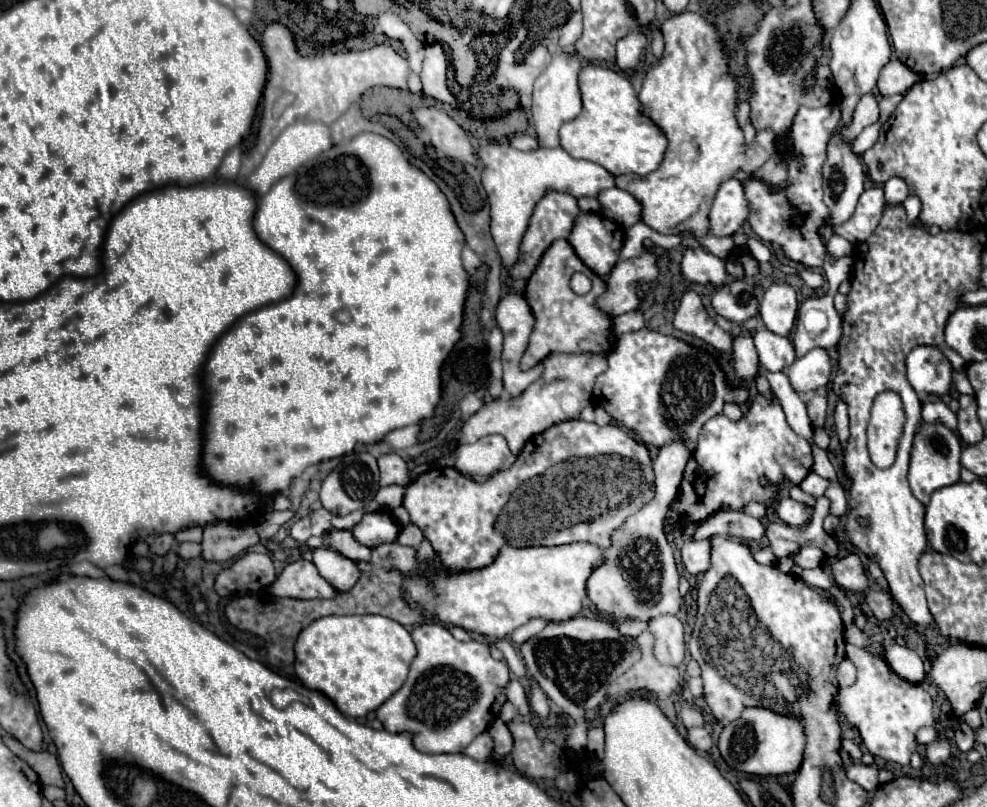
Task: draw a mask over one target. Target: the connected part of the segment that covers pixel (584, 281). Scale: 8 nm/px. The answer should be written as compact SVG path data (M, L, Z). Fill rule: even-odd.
M575 273L570 280L572 290L580 295L588 293L592 288L591 280L583 273Z

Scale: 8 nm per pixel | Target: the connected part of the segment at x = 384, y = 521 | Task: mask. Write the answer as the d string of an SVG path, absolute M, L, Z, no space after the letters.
M386 510L364 514L364 518L350 528L354 540L366 548L376 548L380 544L396 542L400 526L392 520L392 514Z

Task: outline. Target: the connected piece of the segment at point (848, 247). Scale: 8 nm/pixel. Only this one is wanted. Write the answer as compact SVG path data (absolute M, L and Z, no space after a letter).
M832 234L832 238L828 240L826 248L828 248L828 254L830 254L834 260L838 260L838 258L842 258L842 256L850 256L852 250L854 250L854 246L852 246L848 240L844 240L842 236L838 236L838 234Z

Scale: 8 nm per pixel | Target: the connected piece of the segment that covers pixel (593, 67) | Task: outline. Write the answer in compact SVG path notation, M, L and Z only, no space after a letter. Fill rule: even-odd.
M590 62L580 72L580 90L584 108L576 120L566 122L560 128L562 148L574 158L604 166L614 176L630 172L646 176L654 172L664 158L668 140L664 132L644 114L644 106L640 104L629 77L623 72L614 72ZM616 106L630 106L630 110Z

